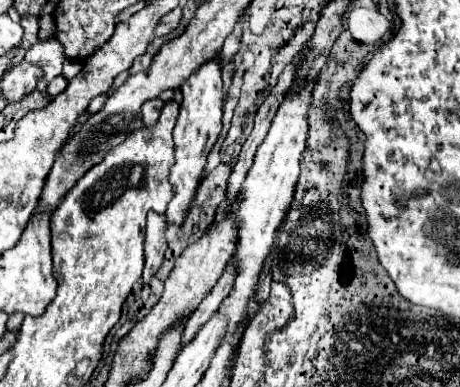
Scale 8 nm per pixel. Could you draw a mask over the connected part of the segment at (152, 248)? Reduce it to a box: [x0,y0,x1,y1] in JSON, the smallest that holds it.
[142,210,168,284]

